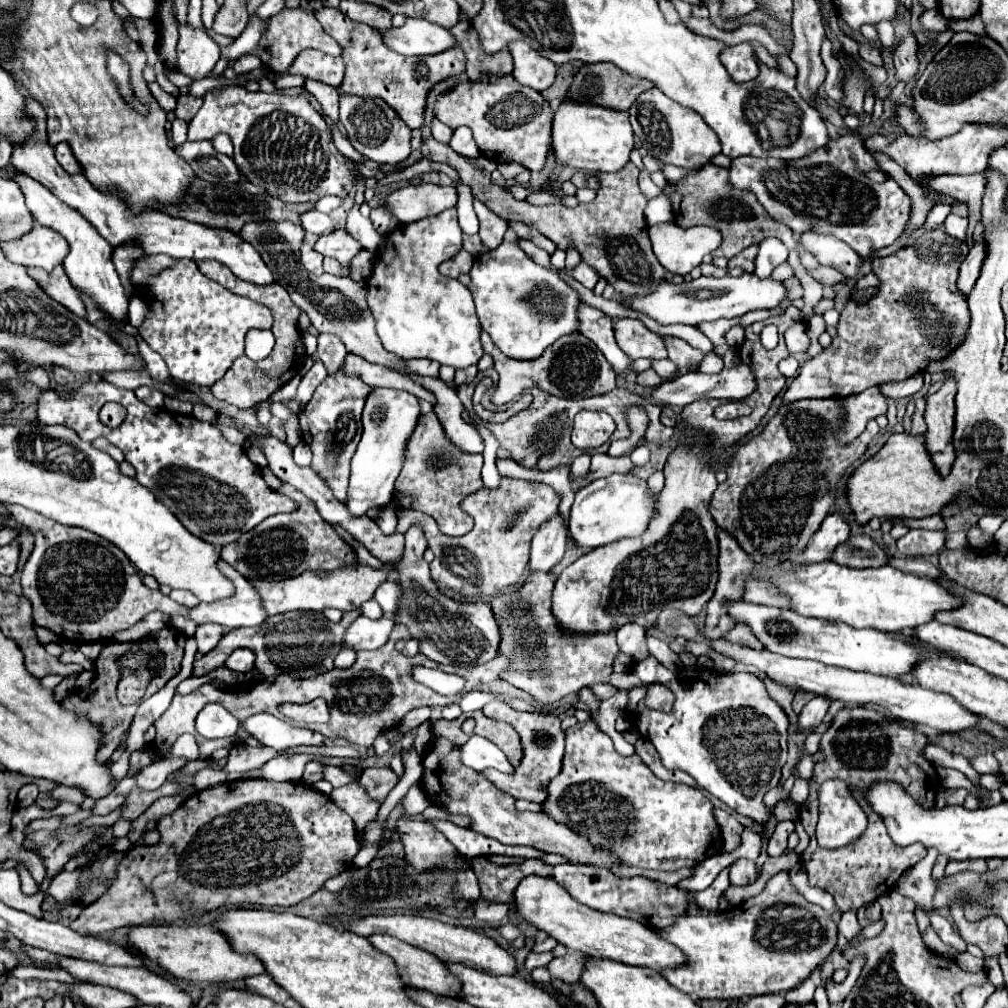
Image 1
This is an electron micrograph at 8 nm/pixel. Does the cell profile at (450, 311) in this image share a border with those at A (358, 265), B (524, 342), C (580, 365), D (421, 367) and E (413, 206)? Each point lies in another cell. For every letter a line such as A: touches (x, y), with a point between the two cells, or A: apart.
A: touches (371, 269)
B: touches (474, 307)
C: touches (480, 341)
D: touches (425, 358)
E: touches (427, 216)

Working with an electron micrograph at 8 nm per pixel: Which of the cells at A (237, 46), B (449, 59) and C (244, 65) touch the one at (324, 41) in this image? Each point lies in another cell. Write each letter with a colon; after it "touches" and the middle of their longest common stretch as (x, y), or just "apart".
A: touches (262, 37)
B: touches (328, 33)
C: touches (259, 58)

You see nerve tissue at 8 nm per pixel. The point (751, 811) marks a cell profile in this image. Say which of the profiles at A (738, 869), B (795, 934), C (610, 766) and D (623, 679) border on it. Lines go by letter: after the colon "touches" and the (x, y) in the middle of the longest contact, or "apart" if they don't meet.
A: apart
B: apart
C: touches (701, 789)
D: touches (638, 678)

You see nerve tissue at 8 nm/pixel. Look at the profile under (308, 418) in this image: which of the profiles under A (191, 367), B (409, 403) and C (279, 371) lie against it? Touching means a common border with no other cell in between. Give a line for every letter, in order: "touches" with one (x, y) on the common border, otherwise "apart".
A: apart
B: touches (357, 445)
C: apart

